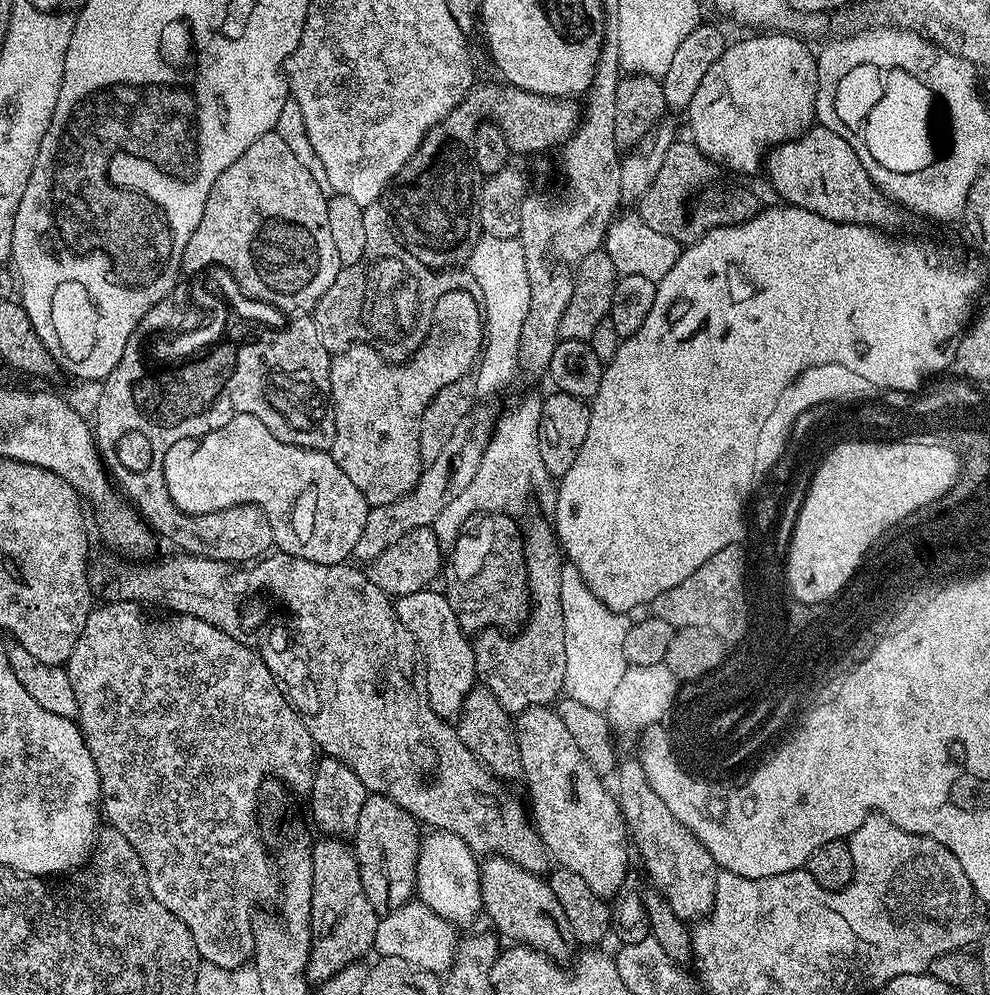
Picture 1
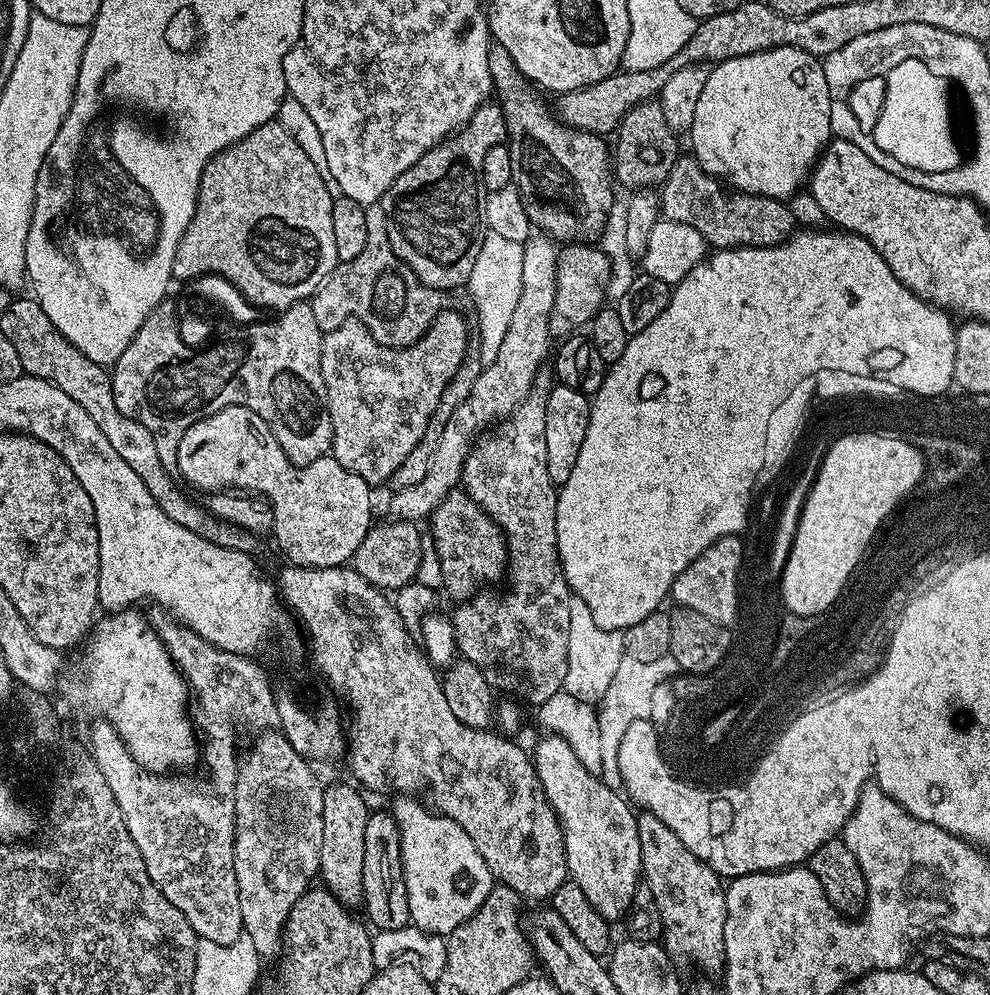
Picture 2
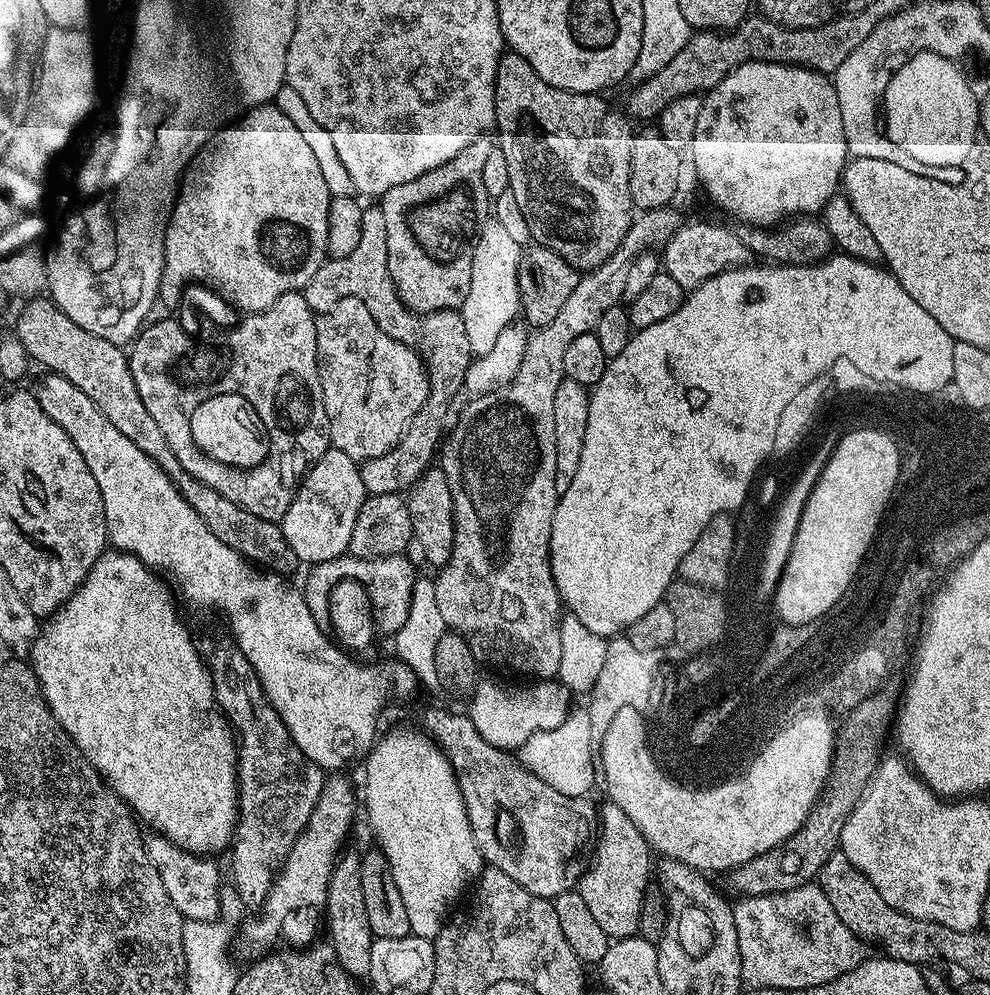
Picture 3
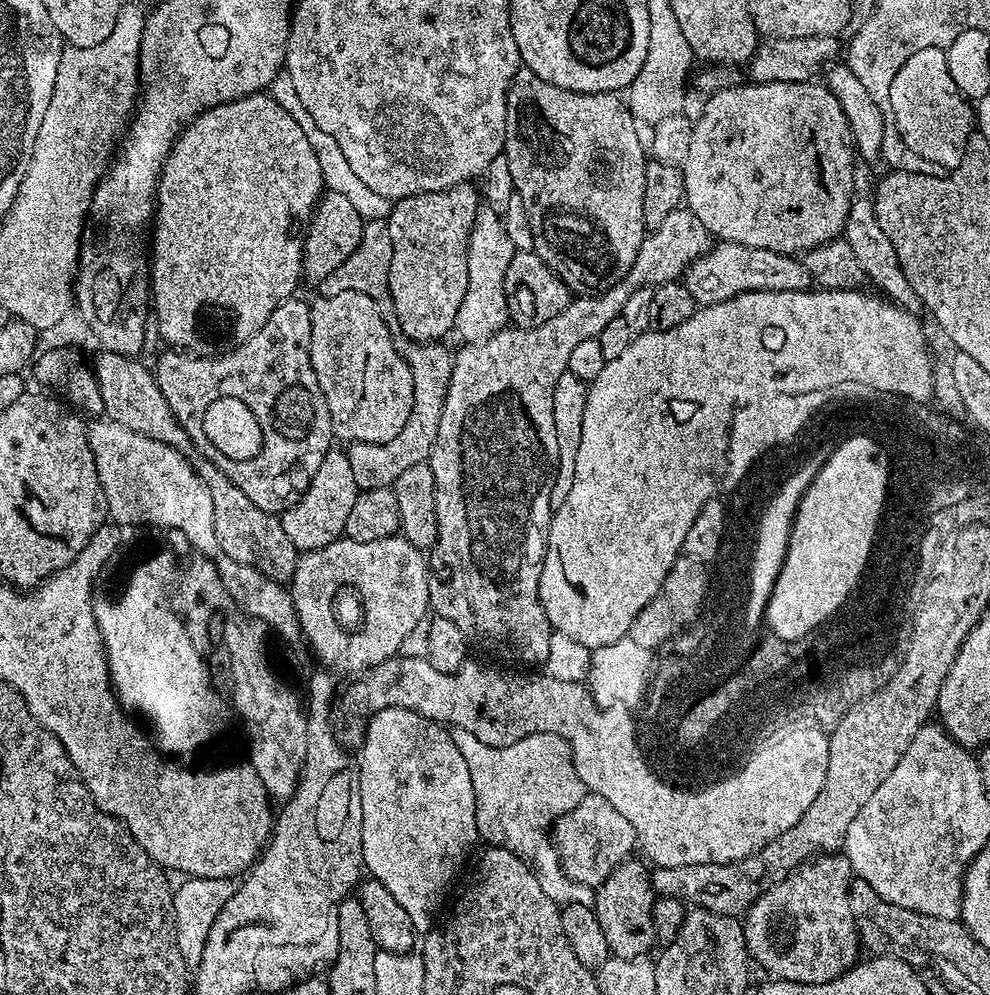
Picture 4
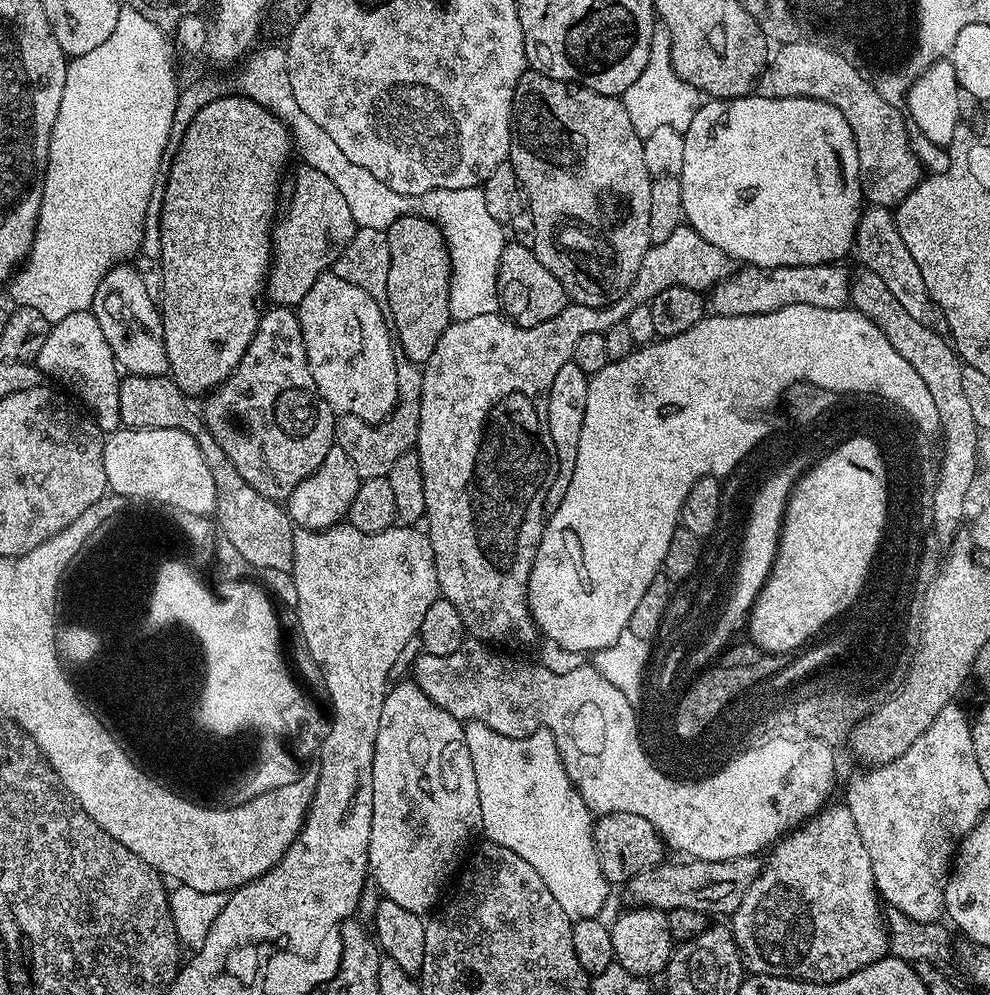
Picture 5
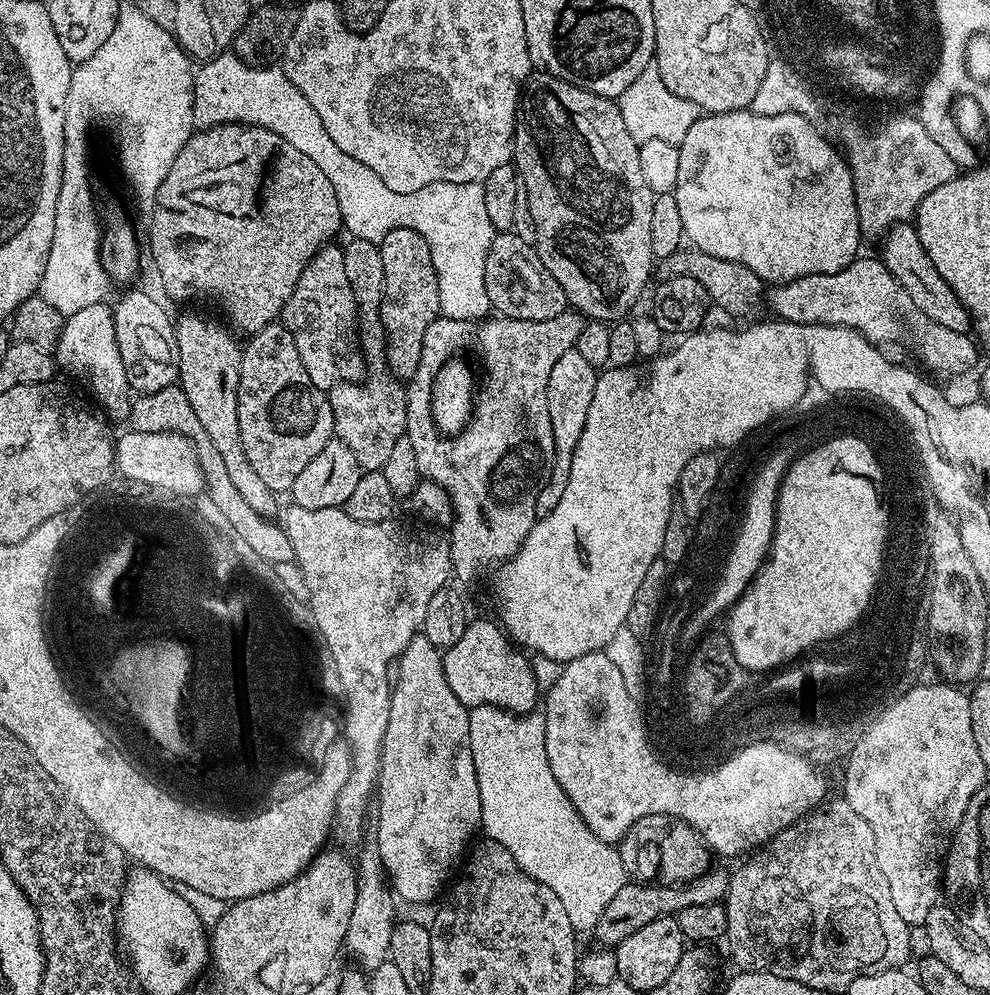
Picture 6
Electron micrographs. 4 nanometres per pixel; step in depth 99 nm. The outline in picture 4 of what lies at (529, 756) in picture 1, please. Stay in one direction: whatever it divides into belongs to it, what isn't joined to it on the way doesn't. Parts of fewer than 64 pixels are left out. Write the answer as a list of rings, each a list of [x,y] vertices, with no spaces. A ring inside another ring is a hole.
[[[636,859],[623,860],[594,892],[598,926],[602,926],[602,934],[606,934],[608,951],[622,958],[647,957],[652,944],[657,943],[652,921],[652,907],[657,895],[652,890],[649,865],[643,859]]]

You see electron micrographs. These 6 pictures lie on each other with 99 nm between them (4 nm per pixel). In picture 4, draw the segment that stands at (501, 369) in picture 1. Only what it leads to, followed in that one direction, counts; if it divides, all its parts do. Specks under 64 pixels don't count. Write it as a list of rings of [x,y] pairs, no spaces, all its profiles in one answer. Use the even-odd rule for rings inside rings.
[[[487,206],[481,207],[468,239],[468,289],[466,298],[462,298],[462,306],[458,306],[454,329],[455,335],[461,336],[461,341],[486,340],[509,323],[506,266],[510,266],[513,251],[501,213]]]

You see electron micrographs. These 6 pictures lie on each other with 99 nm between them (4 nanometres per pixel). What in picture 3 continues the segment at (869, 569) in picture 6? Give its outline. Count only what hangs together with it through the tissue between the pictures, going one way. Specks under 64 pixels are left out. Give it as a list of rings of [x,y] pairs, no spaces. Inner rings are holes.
[[[864,430],[859,434],[850,432],[838,442],[802,510],[789,560],[775,588],[774,611],[779,619],[788,619],[791,625],[800,620],[812,620],[816,612],[824,612],[824,608],[830,607],[832,600],[840,596],[840,588],[848,584],[848,576],[852,576],[852,568],[856,568],[856,560],[860,560],[868,536],[872,536],[876,512],[880,512],[880,504],[884,504],[884,496],[888,496],[888,488],[892,488],[892,479],[899,468],[896,448],[890,440],[884,440],[884,434],[879,436],[877,432]]]

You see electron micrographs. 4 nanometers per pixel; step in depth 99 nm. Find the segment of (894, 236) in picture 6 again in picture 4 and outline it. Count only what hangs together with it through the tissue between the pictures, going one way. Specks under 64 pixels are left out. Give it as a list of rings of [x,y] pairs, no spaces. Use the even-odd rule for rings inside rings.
[[[855,197],[851,204],[850,214],[844,223],[843,239],[850,243],[850,248],[857,255],[858,262],[862,265],[865,277],[877,287],[887,299],[904,308],[907,312],[921,313],[923,304],[914,288],[906,278],[905,271],[902,270],[901,262],[898,260],[898,252],[894,244],[887,237],[882,226],[878,224],[876,216],[875,201],[871,198]]]

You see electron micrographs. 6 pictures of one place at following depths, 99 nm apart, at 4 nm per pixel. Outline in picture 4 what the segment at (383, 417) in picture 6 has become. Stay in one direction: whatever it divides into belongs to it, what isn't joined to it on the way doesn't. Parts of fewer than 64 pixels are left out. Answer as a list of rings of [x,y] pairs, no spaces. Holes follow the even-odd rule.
[[[405,339],[402,344],[402,355],[414,374],[414,406],[402,434],[390,438],[390,442],[351,441],[346,451],[354,473],[354,482],[361,492],[375,488],[391,488],[396,480],[410,466],[425,463],[432,454],[434,438],[438,438],[438,422],[442,418],[442,406],[446,402],[446,390],[450,386],[453,353],[448,353],[447,343],[429,342],[418,344]]]

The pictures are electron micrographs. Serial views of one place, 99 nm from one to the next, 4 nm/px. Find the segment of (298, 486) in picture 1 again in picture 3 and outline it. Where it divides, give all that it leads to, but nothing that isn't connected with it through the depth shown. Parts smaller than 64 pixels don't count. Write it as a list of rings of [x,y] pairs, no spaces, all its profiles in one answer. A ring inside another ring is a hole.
[[[218,394],[206,402],[190,420],[190,434],[196,443],[196,450],[209,460],[226,463],[238,468],[253,468],[266,461],[269,452],[268,431],[260,415],[250,402],[238,394]],[[329,447],[328,452],[322,455],[321,460],[313,465],[301,480],[288,512],[279,523],[290,550],[294,550],[301,565],[315,566],[322,562],[330,562],[348,552],[350,534],[354,534],[354,522],[358,522],[358,510],[362,510],[365,499],[366,493],[362,486],[358,461],[350,458],[350,454],[342,454],[342,450]]]

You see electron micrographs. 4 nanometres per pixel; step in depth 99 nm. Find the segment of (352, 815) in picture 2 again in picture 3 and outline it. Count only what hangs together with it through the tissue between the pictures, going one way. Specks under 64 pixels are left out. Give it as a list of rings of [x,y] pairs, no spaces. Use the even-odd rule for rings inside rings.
[[[345,851],[337,860],[334,870],[330,874],[326,928],[332,931],[330,942],[345,970],[351,976],[364,978],[367,977],[370,970],[370,946],[374,937],[370,930],[370,917],[366,914],[366,901],[362,894],[360,857],[359,851]]]

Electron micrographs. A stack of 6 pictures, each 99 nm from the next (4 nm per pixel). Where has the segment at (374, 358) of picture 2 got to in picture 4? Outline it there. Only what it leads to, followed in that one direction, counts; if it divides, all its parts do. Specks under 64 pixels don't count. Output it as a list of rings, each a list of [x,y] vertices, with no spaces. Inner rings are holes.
[[[342,290],[342,294],[333,296],[321,295],[320,300],[311,301],[312,317],[310,318],[310,362],[314,366],[314,374],[318,378],[318,386],[322,386],[322,394],[326,398],[326,406],[330,410],[332,430],[337,441],[351,442],[390,442],[397,434],[402,434],[402,426],[406,426],[406,418],[410,418],[410,410],[414,406],[414,374],[412,368],[405,362],[398,344],[392,341],[392,332],[384,321],[385,313],[380,305],[366,294],[358,294],[358,290]]]

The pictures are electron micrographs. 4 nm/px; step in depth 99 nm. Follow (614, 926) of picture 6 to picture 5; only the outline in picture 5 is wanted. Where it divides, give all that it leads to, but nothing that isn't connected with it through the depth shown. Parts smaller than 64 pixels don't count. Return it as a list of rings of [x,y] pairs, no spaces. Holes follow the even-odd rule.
[[[759,855],[730,858],[729,860],[685,859],[685,864],[665,862],[634,874],[626,885],[633,905],[656,908],[659,912],[673,912],[676,908],[698,910],[710,918],[728,918],[742,906],[746,890],[754,886],[762,867]]]

